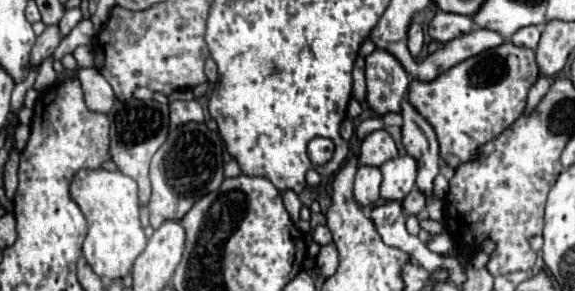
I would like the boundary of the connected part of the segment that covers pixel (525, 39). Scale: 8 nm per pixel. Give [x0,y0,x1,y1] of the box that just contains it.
[510,26,540,50]

